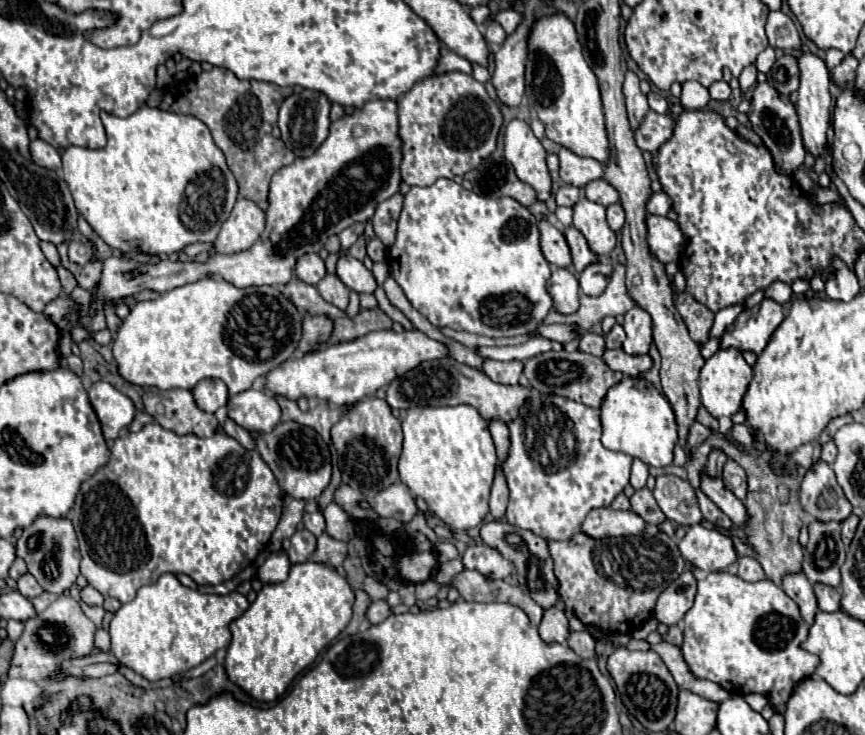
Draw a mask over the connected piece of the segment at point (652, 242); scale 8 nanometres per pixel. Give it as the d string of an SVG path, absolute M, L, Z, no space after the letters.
M649 216L647 230L649 230L647 240L651 252L665 264L679 262L687 246L687 238L681 226L677 226L677 222L669 220L667 216Z

